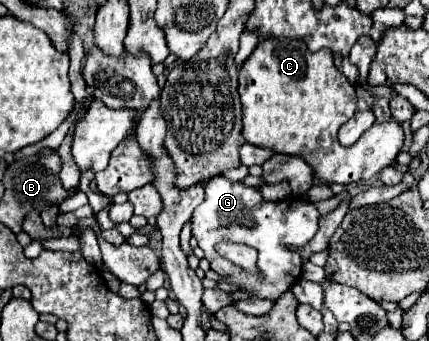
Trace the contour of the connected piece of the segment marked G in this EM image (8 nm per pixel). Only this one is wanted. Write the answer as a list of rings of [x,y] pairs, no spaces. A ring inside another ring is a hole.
[[[212,178],[206,184],[206,198],[204,202],[194,210],[192,214],[192,236],[198,240],[198,246],[204,250],[206,260],[210,262],[210,268],[222,276],[224,282],[238,286],[242,292],[248,292],[250,298],[272,298],[272,302],[276,302],[280,298],[282,292],[290,290],[292,284],[298,280],[300,272],[302,272],[302,254],[300,250],[314,238],[314,234],[318,232],[318,210],[314,208],[312,202],[302,202],[302,200],[282,200],[282,202],[264,202],[258,198],[260,192],[256,188],[248,188],[242,182],[230,182],[226,178]],[[228,240],[228,242],[248,242],[248,246],[258,250],[258,268],[264,274],[264,280],[260,280],[254,274],[244,272],[242,268],[238,268],[236,264],[232,264],[230,260],[222,258],[216,252],[216,244]]]

